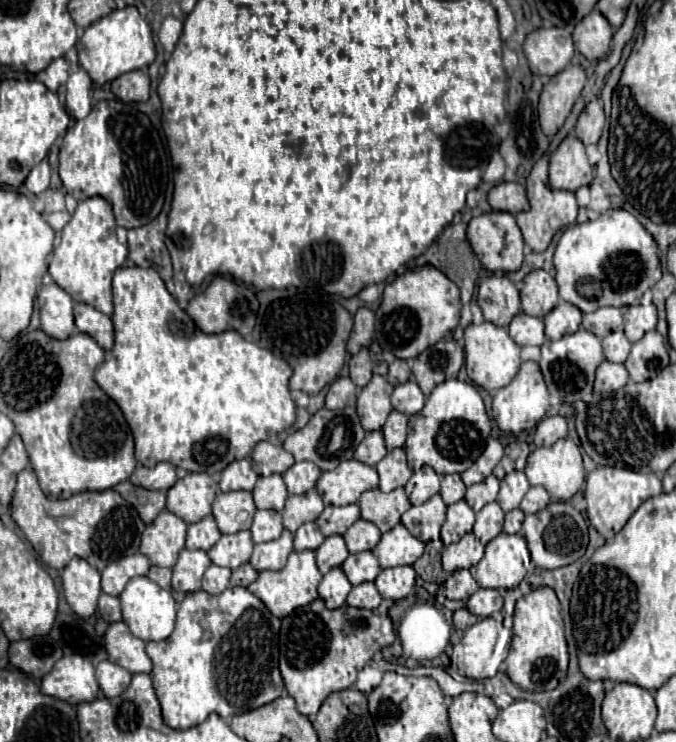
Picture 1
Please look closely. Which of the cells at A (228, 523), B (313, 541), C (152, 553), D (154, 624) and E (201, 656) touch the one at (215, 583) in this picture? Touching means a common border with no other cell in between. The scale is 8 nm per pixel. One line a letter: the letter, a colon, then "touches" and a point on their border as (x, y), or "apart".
A: apart
B: apart
C: apart
D: apart
E: touches (214, 594)

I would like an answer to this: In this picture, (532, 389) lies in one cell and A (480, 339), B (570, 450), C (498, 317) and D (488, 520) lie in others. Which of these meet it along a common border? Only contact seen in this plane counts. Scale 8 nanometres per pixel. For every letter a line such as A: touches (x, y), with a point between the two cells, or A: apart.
A: touches (516, 372)
B: apart
C: apart
D: apart

